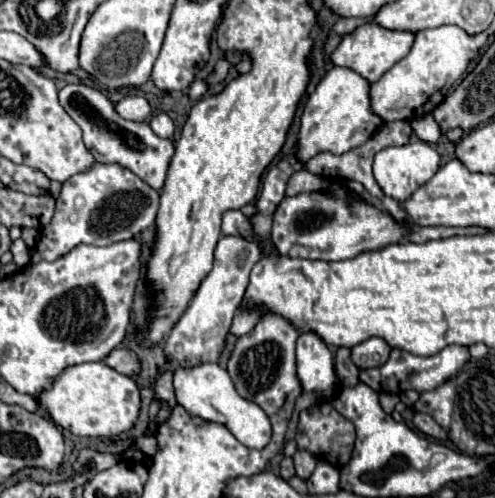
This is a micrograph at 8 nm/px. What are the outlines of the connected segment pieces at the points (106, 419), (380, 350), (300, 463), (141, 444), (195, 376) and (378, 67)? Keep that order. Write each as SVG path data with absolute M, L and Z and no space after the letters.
M86 362L66 368L56 378L52 388L38 396L38 402L58 426L76 436L92 438L110 438L132 430L142 404L138 384L132 378L112 370L106 362Z
M370 338L362 344L356 344L350 352L352 352L352 362L360 370L366 370L366 368L382 366L390 356L390 346L382 338Z
M296 450L296 454L294 454L292 458L294 458L296 474L298 474L300 478L304 478L304 480L314 472L316 462L318 462L318 460L316 460L310 452L306 452L306 450Z
M138 436L132 440L144 454L148 456L154 456L154 452L158 450L158 444L156 444L156 438L154 436Z
M214 362L186 366L186 368L180 366L178 370L174 370L174 396L176 396L176 402L184 406L190 414L224 424L248 448L260 450L270 442L272 426L270 426L270 420L266 418L266 412L258 404L240 398L238 392L234 390L234 384L228 372Z
M366 22L366 24L358 26L354 32L350 32L350 34L344 36L344 40L340 42L340 46L332 54L332 62L336 66L352 68L360 76L364 76L366 80L376 82L386 70L390 70L398 60L402 60L410 52L412 42L414 42L414 34L412 32L388 30L388 28L382 28L382 26L374 24L374 22Z

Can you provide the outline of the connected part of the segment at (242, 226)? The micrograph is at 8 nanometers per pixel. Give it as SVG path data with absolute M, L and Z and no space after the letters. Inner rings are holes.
M228 210L222 216L222 234L250 236L250 222L240 210Z

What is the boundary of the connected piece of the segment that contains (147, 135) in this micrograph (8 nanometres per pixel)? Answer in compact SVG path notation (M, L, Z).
M66 84L58 92L58 100L62 108L74 118L74 122L82 128L82 138L90 154L94 152L94 160L102 164L116 162L132 170L138 178L150 184L154 190L160 190L166 180L166 170L170 158L174 154L174 144L166 138L158 138L146 122L132 122L118 116L110 98L94 86L88 84Z

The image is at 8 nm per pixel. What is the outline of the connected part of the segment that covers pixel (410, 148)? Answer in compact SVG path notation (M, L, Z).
M422 140L410 142L406 146L384 148L374 158L374 178L376 178L376 182L380 184L380 188L384 190L386 196L390 196L398 202L404 202L406 198L410 198L410 194L414 194L414 190L418 190L418 186L424 186L438 172L438 168L440 168L438 152Z

